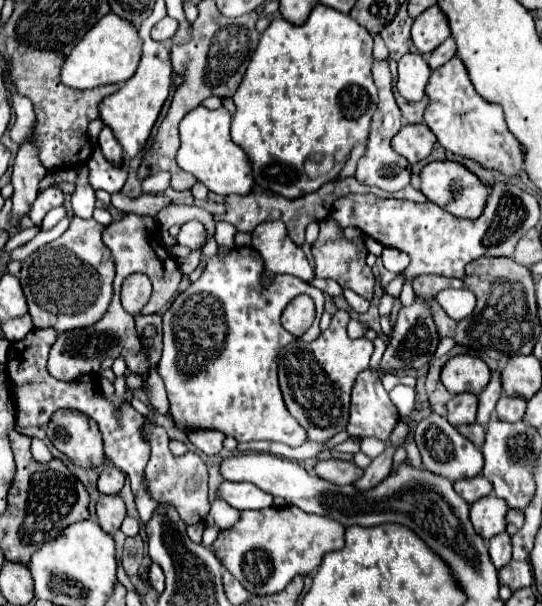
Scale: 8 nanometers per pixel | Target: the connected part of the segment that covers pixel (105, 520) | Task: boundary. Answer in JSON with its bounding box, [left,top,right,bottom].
[97,496,125,534]

